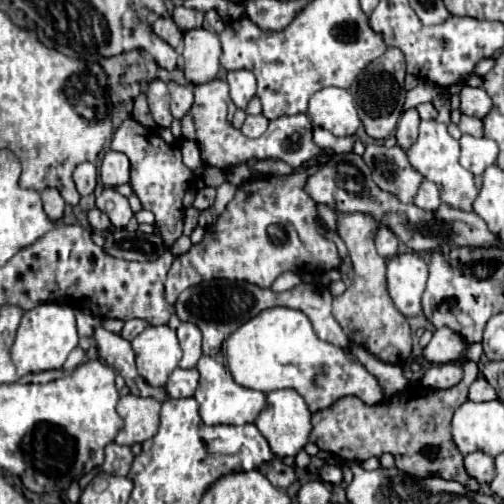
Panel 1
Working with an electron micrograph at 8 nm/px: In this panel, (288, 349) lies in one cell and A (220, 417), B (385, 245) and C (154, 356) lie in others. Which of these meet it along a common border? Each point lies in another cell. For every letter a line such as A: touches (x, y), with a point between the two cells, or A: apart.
A: touches (241, 384)
B: apart
C: apart

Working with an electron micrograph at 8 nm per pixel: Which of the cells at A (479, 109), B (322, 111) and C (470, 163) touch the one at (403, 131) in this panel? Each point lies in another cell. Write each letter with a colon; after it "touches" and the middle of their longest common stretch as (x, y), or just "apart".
A: apart
B: apart
C: apart

